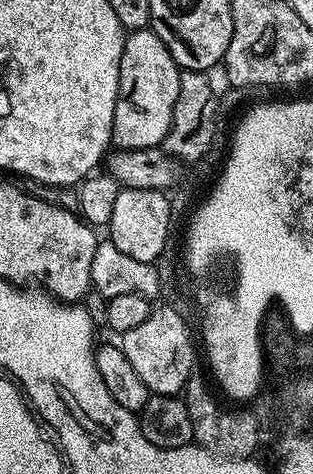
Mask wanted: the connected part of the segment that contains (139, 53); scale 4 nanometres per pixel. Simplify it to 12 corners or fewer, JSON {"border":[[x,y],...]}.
{"border":[[151,29],[125,36],[112,146],[161,147],[182,68]]}

